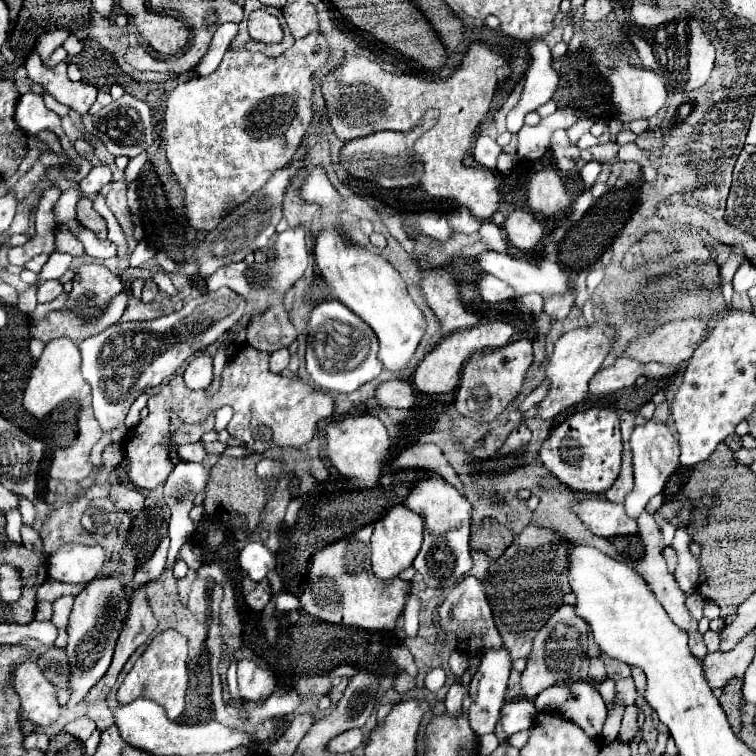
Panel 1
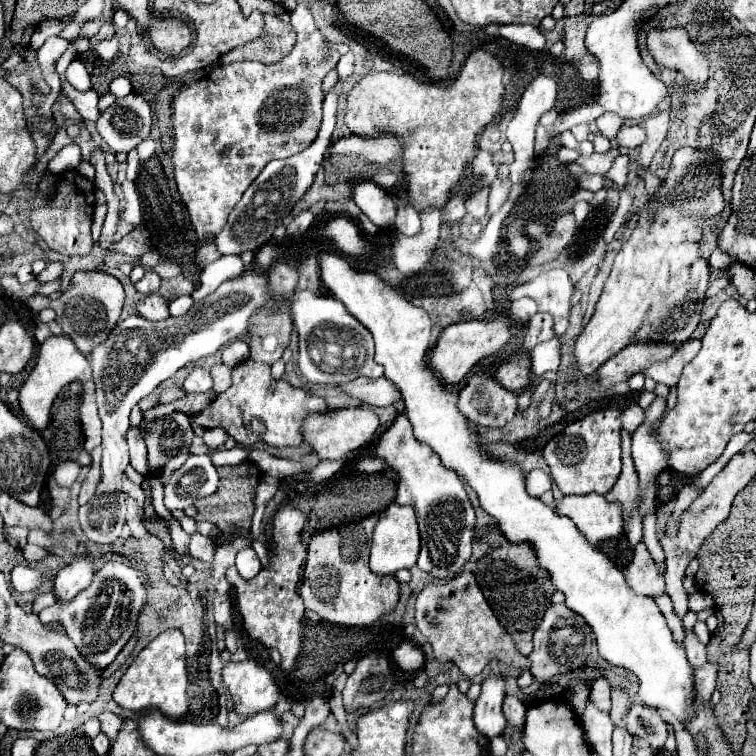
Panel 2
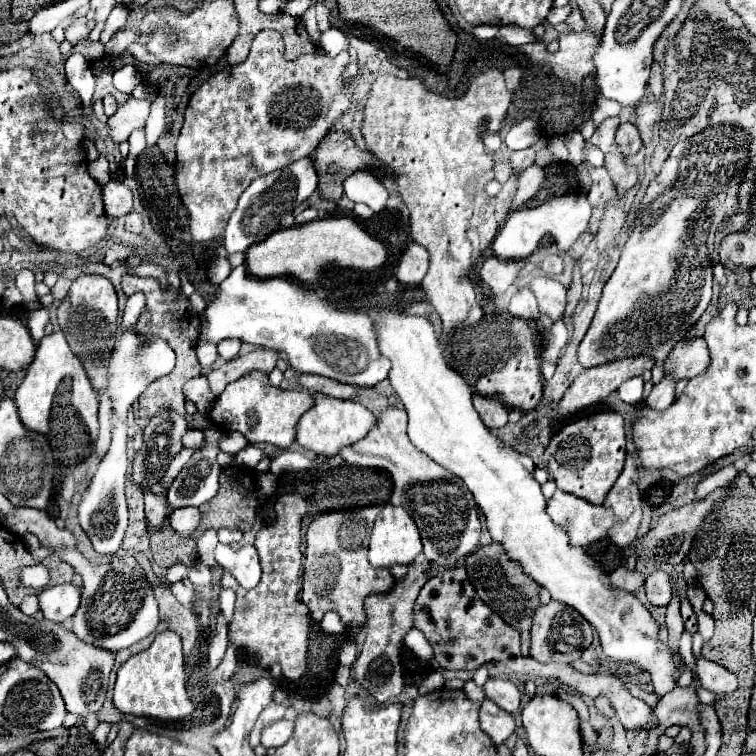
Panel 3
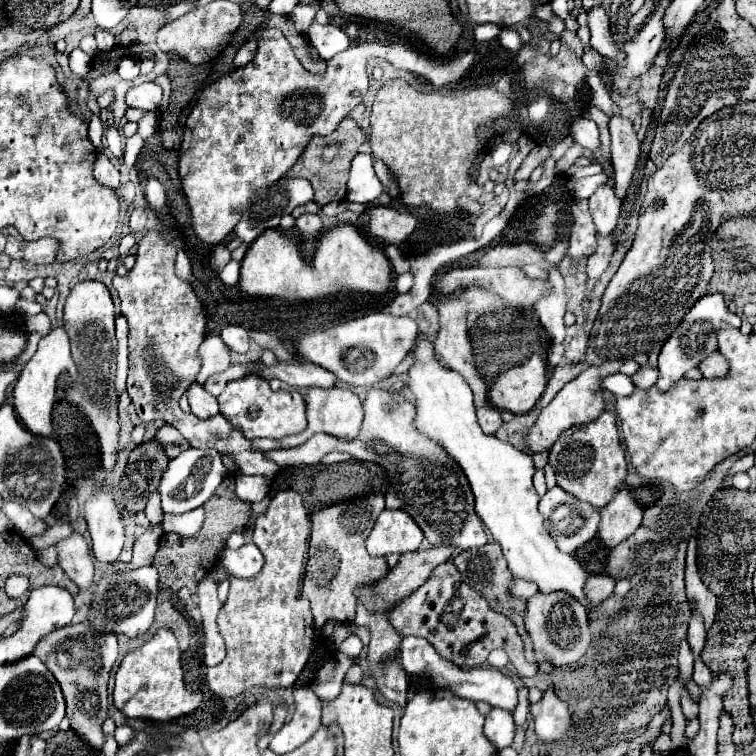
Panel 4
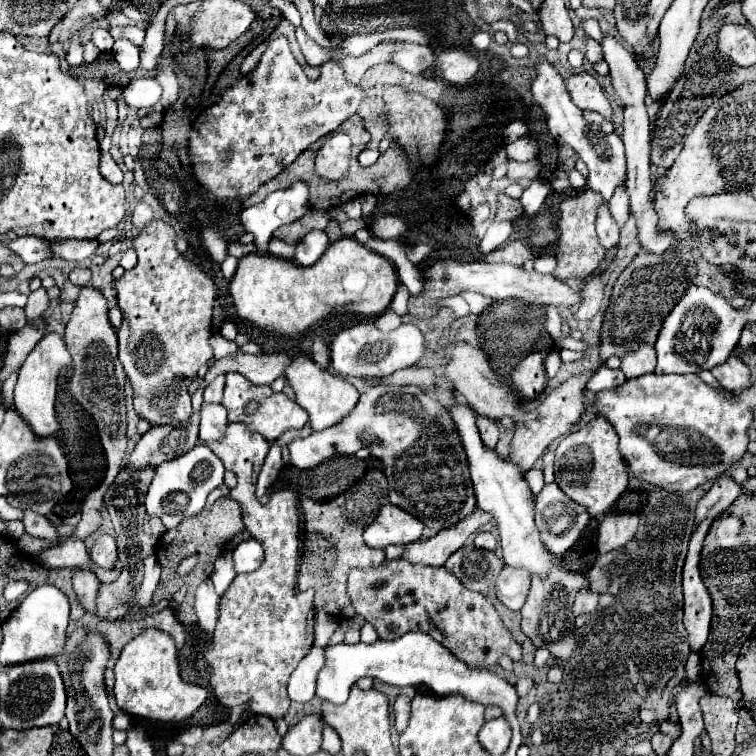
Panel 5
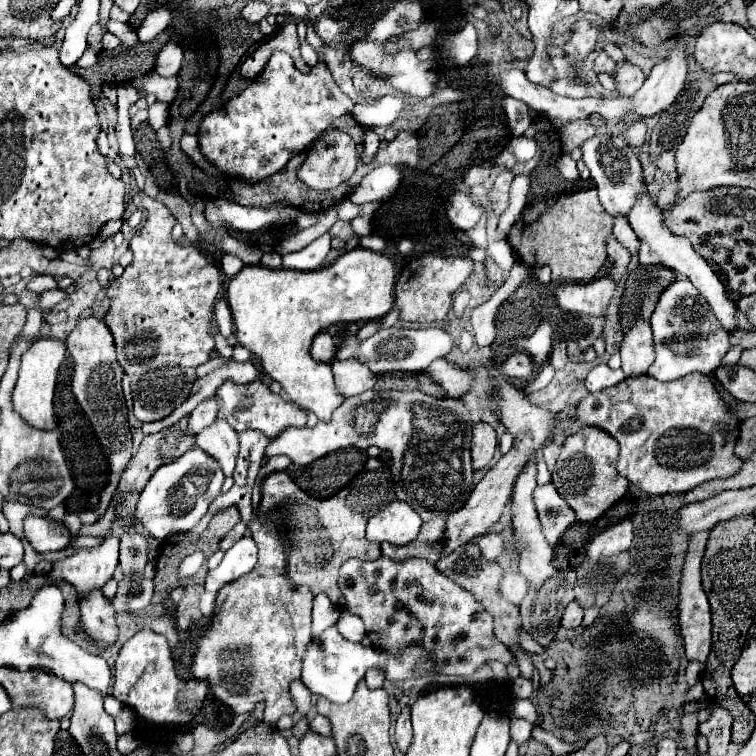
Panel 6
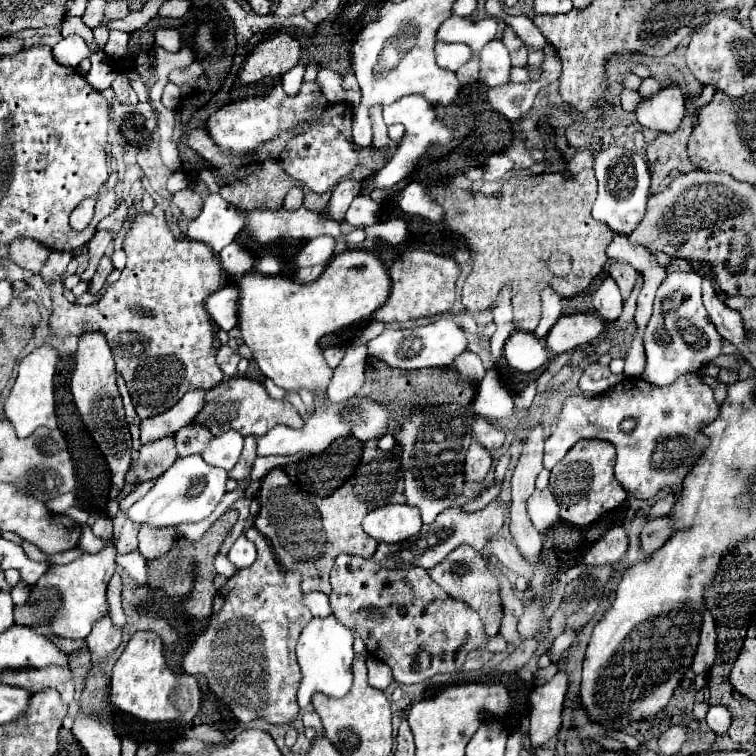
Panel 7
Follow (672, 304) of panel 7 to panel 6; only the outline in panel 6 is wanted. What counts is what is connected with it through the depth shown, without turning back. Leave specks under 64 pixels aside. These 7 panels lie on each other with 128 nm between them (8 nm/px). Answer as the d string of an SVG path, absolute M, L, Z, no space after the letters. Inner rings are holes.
M676 280L662 292L650 322L656 344L656 360L648 368L648 374L656 380L674 380L690 372L712 374L730 350L732 332L722 328L708 302L690 280Z

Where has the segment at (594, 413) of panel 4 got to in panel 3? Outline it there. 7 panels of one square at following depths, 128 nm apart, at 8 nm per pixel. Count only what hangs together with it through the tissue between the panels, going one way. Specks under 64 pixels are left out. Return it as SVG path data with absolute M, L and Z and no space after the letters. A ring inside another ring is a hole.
M636 356L636 358L622 358L598 368L584 370L564 394L564 400L560 402L558 408L560 416L574 414L576 410L582 410L586 406L604 400L610 392L618 390L618 386L624 380L642 376L642 372L650 370L652 366L654 366L654 358Z

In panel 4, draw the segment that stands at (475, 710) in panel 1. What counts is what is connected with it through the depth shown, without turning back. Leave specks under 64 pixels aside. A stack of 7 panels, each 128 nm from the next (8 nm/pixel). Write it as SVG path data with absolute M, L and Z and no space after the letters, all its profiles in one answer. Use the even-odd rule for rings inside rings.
M492 708L486 716L486 724L484 724L484 734L486 738L500 750L504 746L510 746L514 740L514 718L508 710L500 710L500 708Z

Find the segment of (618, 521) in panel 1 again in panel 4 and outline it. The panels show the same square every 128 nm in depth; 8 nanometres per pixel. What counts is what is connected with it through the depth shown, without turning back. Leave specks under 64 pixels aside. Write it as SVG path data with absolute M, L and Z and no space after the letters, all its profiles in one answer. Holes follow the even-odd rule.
M558 486L540 498L540 512L546 518L550 536L562 552L574 552L598 532L600 512Z

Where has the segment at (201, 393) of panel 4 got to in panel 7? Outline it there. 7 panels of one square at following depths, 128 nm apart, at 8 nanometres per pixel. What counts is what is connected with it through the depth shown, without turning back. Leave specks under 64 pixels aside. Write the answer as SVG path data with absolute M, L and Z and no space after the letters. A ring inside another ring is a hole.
M226 430L218 436L212 436L212 440L204 448L202 458L212 466L230 470L240 458L242 444L244 444L244 438L236 430Z

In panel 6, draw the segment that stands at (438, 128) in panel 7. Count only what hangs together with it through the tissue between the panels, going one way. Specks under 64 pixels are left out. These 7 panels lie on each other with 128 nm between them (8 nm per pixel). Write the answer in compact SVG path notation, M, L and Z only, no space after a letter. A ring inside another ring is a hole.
M378 166L362 178L362 182L352 190L350 200L354 204L366 204L376 200L388 200L400 184L398 166Z

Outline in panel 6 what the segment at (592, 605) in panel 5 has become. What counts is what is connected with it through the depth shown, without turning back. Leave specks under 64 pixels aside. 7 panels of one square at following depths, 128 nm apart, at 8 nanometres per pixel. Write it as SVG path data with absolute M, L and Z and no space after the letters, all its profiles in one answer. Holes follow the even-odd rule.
M572 600L568 604L568 610L564 610L564 616L562 616L562 626L564 628L576 628L582 624L582 618L584 618L584 608Z

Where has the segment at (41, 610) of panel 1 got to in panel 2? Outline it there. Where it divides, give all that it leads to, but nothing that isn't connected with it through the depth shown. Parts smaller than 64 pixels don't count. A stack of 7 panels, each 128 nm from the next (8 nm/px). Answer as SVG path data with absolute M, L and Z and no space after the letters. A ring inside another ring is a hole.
M106 562L102 570L96 572L94 582L74 600L66 604L54 604L54 612L48 606L38 614L38 618L44 624L62 622L64 630L76 644L78 652L86 658L86 662L96 670L104 670L108 664L112 664L112 660L118 656L118 652L136 630L138 612L144 604L146 590L138 572L124 562Z

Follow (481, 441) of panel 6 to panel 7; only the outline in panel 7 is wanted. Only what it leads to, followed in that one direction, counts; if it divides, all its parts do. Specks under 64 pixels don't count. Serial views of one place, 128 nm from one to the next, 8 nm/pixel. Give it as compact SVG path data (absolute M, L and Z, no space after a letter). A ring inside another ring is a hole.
M474 440L466 454L466 464L464 464L466 480L484 480L490 466L492 466L490 452L478 440Z

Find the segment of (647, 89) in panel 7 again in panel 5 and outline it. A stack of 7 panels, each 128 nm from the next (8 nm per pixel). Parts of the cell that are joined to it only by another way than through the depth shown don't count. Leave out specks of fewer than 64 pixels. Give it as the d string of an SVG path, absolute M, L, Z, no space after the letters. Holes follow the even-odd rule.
M606 34L602 38L602 50L604 50L604 60L610 66L610 78L612 78L612 86L616 88L616 92L620 94L626 114L622 122L622 142L626 146L626 160L628 160L628 194L630 194L630 212L636 216L638 220L638 238L640 244L654 254L666 252L666 248L670 248L674 244L674 236L660 232L658 230L658 220L656 220L656 212L652 208L652 182L650 182L650 152L651 152L651 126L647 114L646 100L646 78L644 72L640 70L636 58L624 48L624 44L620 44L614 36Z

